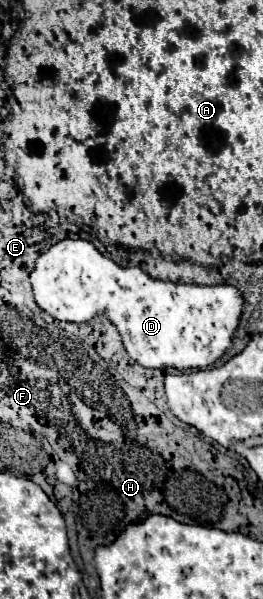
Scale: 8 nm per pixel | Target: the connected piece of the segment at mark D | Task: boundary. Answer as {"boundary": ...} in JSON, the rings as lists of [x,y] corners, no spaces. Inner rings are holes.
{"boundary":[[[62,240],[54,244],[48,252],[38,256],[28,280],[36,304],[54,320],[84,324],[104,310],[120,332],[126,352],[144,368],[204,370],[212,366],[232,348],[244,308],[244,296],[236,286],[170,284],[154,280],[140,268],[122,268],[110,262],[110,258],[104,258],[94,244],[86,240]]]}

